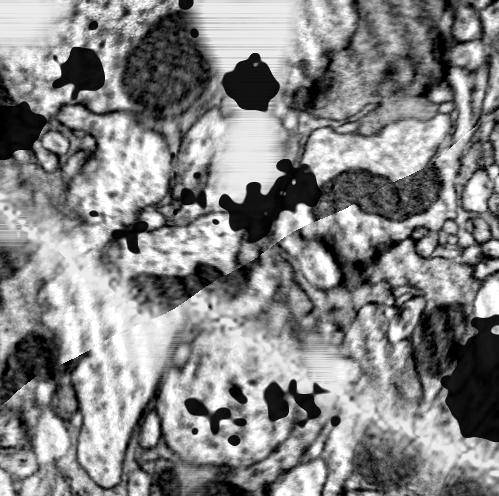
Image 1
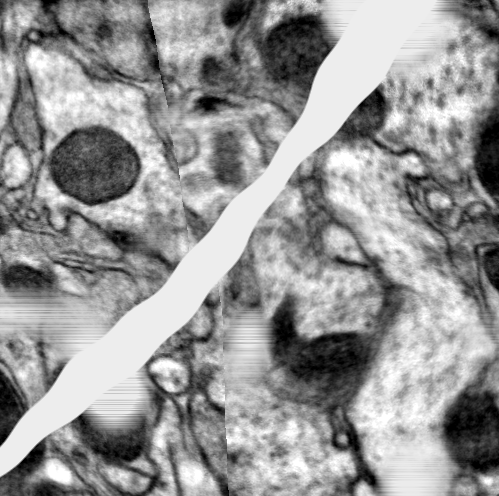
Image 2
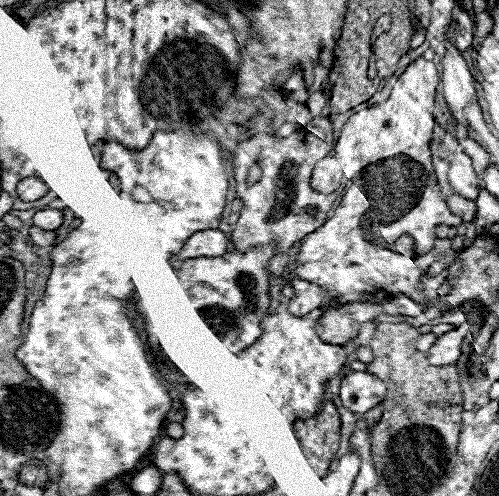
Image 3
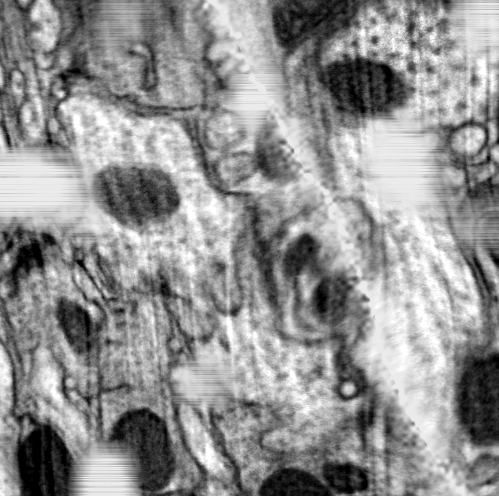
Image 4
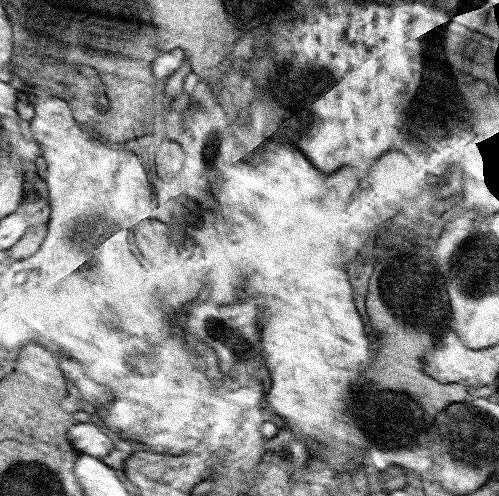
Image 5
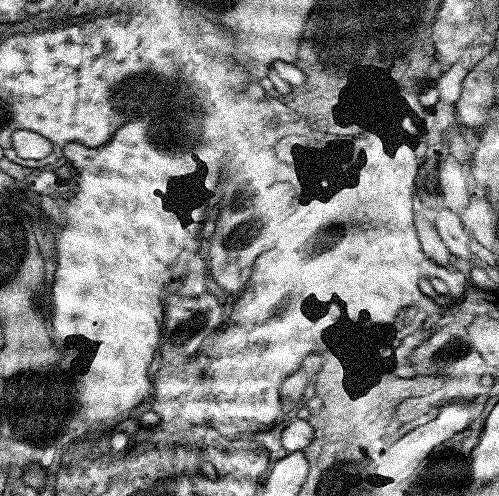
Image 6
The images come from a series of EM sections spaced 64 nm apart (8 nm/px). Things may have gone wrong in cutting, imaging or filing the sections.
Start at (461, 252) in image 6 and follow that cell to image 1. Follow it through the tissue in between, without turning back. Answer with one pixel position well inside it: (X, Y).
(476, 194)

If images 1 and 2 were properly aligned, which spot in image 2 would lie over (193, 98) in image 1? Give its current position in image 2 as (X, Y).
(288, 92)

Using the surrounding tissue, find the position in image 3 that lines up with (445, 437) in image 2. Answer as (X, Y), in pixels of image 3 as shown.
(53, 423)

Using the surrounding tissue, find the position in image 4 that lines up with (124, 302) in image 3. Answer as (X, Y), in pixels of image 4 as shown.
(388, 263)

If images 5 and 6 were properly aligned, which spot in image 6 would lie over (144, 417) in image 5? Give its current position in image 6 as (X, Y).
(255, 405)

